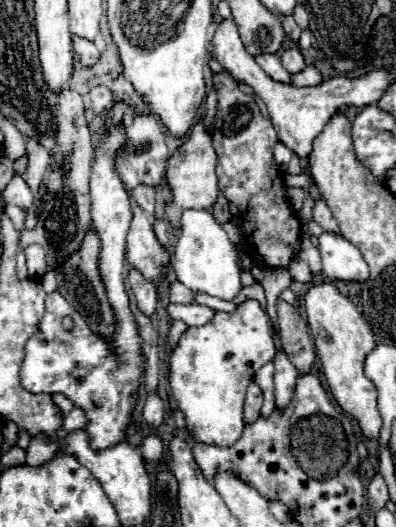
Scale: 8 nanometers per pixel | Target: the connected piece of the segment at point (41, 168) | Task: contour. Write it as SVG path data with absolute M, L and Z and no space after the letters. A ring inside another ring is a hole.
M25 138L25 154L29 158L29 164L27 164L27 172L23 174L23 178L29 184L31 192L35 194L41 178L45 176L47 168L51 166L51 154L35 138Z

